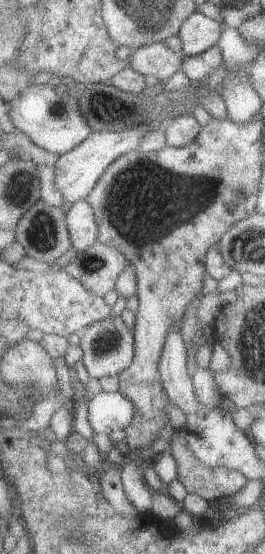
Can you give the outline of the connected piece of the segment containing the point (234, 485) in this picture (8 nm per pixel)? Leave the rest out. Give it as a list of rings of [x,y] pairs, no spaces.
[[[177,432],[172,439],[172,454],[179,462],[179,478],[190,494],[204,497],[208,502],[229,497],[247,487],[249,478],[242,471],[223,467],[209,467],[201,463],[201,459],[189,443]]]

